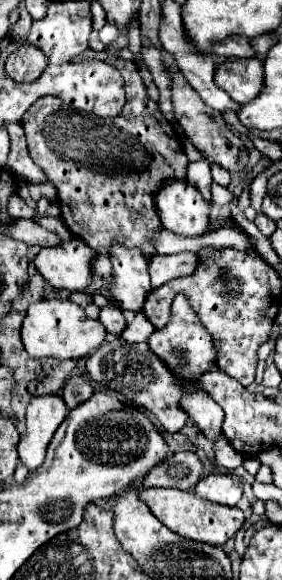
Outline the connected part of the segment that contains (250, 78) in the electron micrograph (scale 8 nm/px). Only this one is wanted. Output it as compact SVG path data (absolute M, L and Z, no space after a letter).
M257 56L225 60L215 70L215 84L223 88L237 104L253 100L253 96L261 92L261 80L263 60Z

